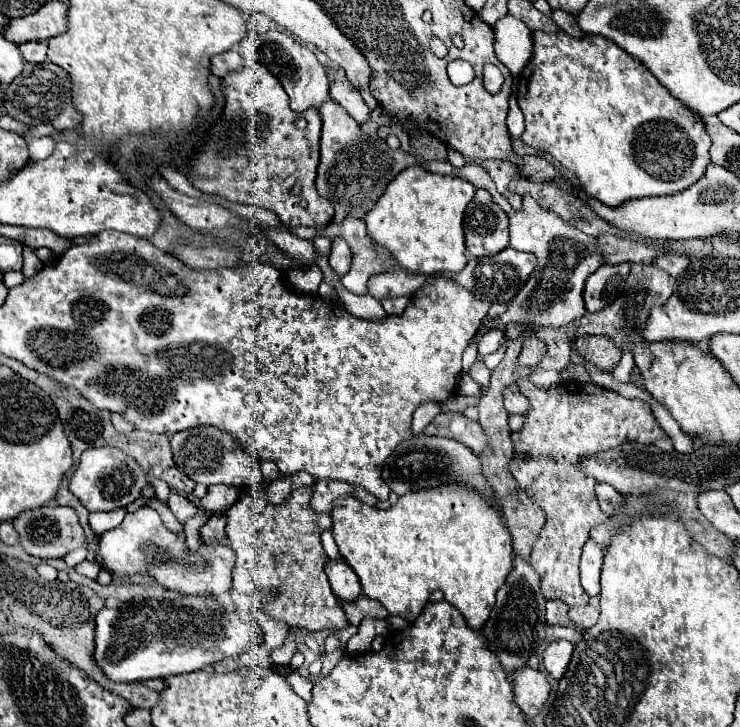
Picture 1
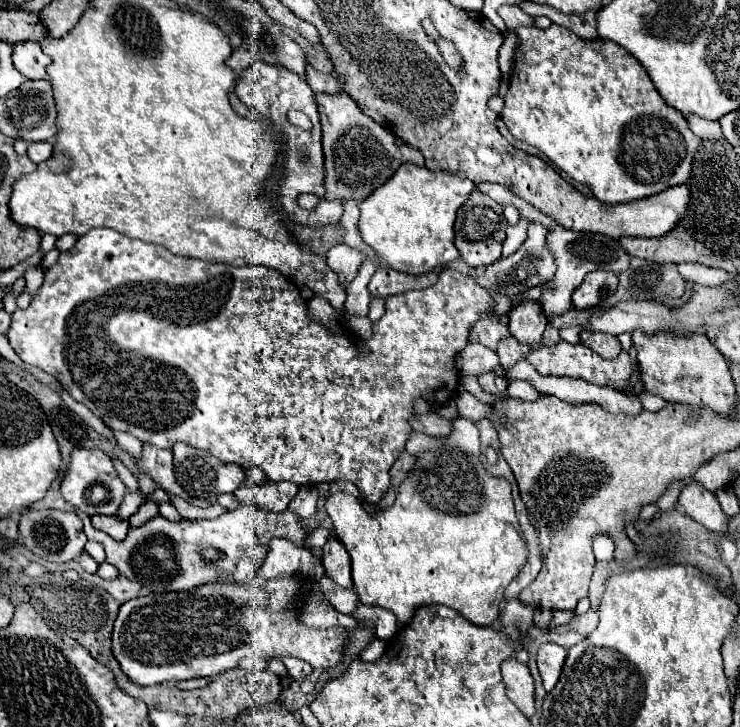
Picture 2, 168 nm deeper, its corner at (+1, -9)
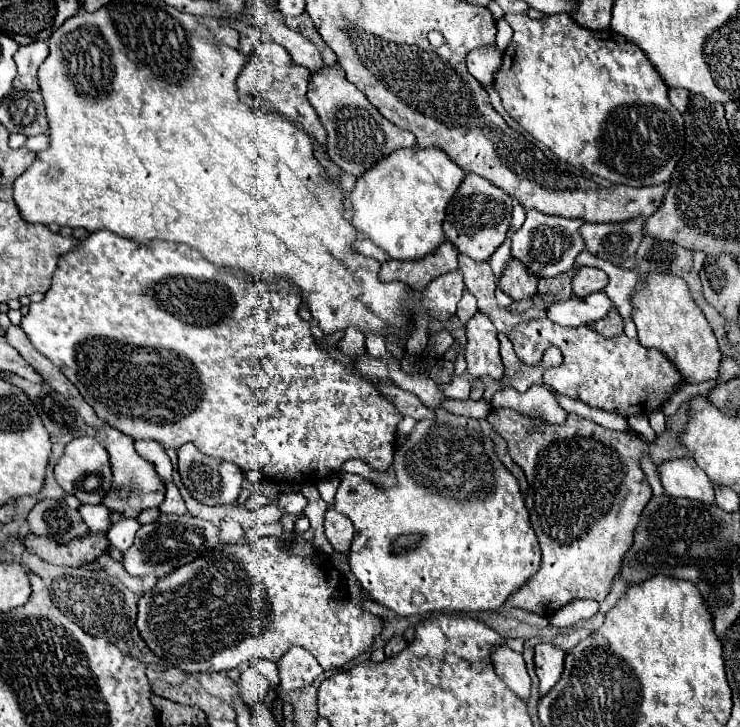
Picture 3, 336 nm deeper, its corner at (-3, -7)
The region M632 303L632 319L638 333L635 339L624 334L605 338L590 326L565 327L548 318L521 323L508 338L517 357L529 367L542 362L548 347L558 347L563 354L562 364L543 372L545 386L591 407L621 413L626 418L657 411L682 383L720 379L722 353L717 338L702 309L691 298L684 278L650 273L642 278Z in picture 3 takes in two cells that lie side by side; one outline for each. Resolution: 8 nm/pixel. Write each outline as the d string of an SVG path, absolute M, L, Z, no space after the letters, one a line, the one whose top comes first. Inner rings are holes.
M650 273L632 299L632 319L642 347L657 349L681 374L682 382L695 384L720 379L722 353L702 309L691 298L688 283L673 274Z
M535 318L519 324L508 338L517 357L529 367L542 362L548 347L558 347L563 354L562 364L543 372L545 386L591 407L621 413L626 418L657 411L683 383L681 374L666 355L657 349L642 347L638 338L627 338L624 334L605 338L587 325L571 328L556 325L548 318Z

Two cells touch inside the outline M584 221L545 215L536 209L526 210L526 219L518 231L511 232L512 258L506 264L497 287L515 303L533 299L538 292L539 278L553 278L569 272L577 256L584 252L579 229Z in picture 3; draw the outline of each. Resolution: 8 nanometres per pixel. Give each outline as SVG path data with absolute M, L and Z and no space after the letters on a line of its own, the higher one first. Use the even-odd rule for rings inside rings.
M536 209L526 210L526 219L521 229L511 232L512 258L520 261L538 278L553 278L569 272L577 256L584 252L584 243L579 233L582 225L582 220L545 215Z
M511 258L497 282L497 287L502 289L505 295L509 295L515 303L519 303L533 299L537 295L538 283L539 278L535 274L520 261Z

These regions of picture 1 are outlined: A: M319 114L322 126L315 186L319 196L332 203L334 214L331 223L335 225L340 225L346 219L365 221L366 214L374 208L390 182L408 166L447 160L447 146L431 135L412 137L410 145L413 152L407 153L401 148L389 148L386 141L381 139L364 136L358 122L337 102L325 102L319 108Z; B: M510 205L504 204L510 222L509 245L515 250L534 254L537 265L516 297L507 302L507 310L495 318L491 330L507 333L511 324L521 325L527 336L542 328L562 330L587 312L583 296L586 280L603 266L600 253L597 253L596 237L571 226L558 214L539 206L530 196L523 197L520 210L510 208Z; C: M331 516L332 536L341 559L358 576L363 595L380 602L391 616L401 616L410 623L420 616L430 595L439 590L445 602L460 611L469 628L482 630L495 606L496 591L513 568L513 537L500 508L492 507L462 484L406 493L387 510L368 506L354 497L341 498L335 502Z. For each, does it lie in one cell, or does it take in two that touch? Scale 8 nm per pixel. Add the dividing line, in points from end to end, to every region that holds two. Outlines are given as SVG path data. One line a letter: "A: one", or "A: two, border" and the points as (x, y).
A: one
B: one
C: one

